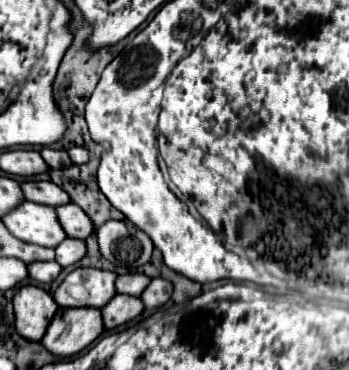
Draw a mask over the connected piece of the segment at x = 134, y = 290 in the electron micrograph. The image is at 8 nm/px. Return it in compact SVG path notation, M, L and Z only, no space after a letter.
M128 273L128 275L120 275L116 281L116 289L118 293L126 293L126 295L142 295L142 291L148 287L150 277L142 275L142 273Z

